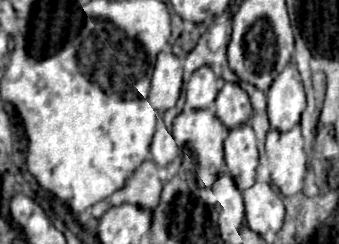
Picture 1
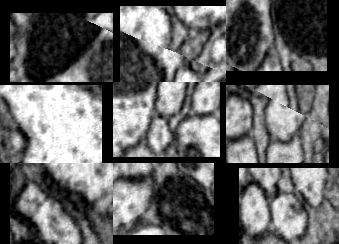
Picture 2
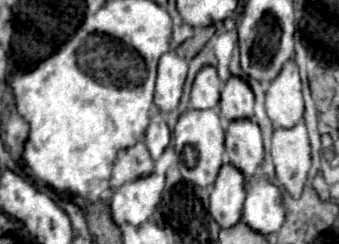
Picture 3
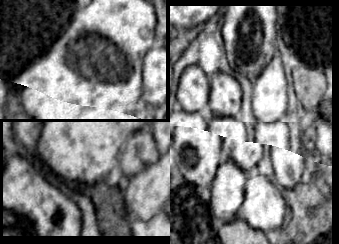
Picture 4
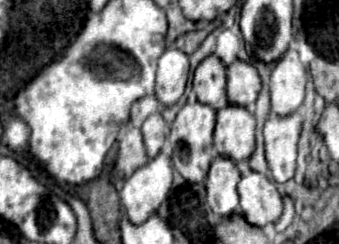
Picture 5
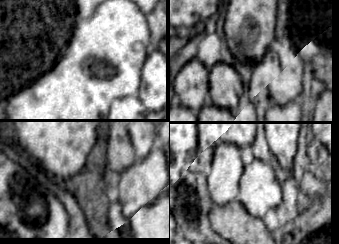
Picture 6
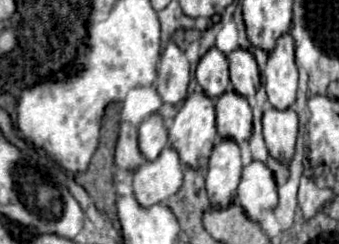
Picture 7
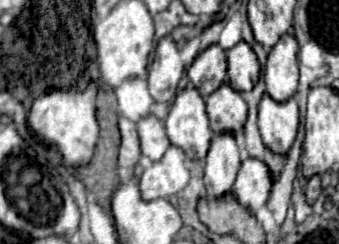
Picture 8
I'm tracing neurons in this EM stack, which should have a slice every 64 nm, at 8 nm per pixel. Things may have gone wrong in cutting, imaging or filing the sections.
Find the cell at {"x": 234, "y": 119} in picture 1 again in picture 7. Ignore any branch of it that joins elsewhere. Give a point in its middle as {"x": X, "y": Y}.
{"x": 243, "y": 66}

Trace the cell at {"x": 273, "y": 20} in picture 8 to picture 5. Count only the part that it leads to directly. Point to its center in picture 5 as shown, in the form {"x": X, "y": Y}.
{"x": 266, "y": 22}

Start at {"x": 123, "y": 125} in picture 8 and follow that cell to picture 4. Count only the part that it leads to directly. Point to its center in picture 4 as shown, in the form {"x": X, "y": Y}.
{"x": 140, "y": 151}

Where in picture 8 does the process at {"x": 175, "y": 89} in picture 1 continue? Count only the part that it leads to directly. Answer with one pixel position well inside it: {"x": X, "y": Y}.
{"x": 167, "y": 69}

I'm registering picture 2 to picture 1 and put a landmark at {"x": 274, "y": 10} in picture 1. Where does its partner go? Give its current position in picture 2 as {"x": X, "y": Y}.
{"x": 258, "y": 5}

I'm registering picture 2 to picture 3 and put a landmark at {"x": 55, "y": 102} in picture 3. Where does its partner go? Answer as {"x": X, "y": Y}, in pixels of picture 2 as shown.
{"x": 51, "y": 111}

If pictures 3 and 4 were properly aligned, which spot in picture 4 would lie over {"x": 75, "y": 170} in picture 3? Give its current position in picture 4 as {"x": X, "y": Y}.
{"x": 85, "y": 164}

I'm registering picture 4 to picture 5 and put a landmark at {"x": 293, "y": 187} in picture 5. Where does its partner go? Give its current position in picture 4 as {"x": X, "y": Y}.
{"x": 296, "y": 187}

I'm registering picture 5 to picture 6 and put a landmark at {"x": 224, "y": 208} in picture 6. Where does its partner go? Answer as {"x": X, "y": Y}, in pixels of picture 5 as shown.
{"x": 223, "y": 214}

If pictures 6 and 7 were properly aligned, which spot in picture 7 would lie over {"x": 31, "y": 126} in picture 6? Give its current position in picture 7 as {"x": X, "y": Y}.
{"x": 35, "y": 126}

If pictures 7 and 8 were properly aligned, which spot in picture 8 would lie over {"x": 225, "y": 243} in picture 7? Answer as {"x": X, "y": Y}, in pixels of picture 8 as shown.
{"x": 224, "y": 240}

